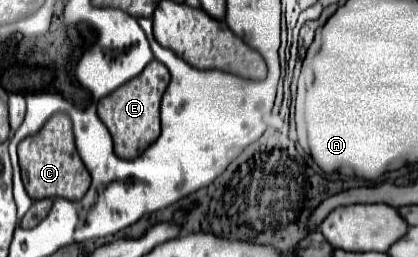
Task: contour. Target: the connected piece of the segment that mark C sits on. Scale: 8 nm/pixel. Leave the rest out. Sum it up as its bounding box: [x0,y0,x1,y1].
[17,113,91,201]

